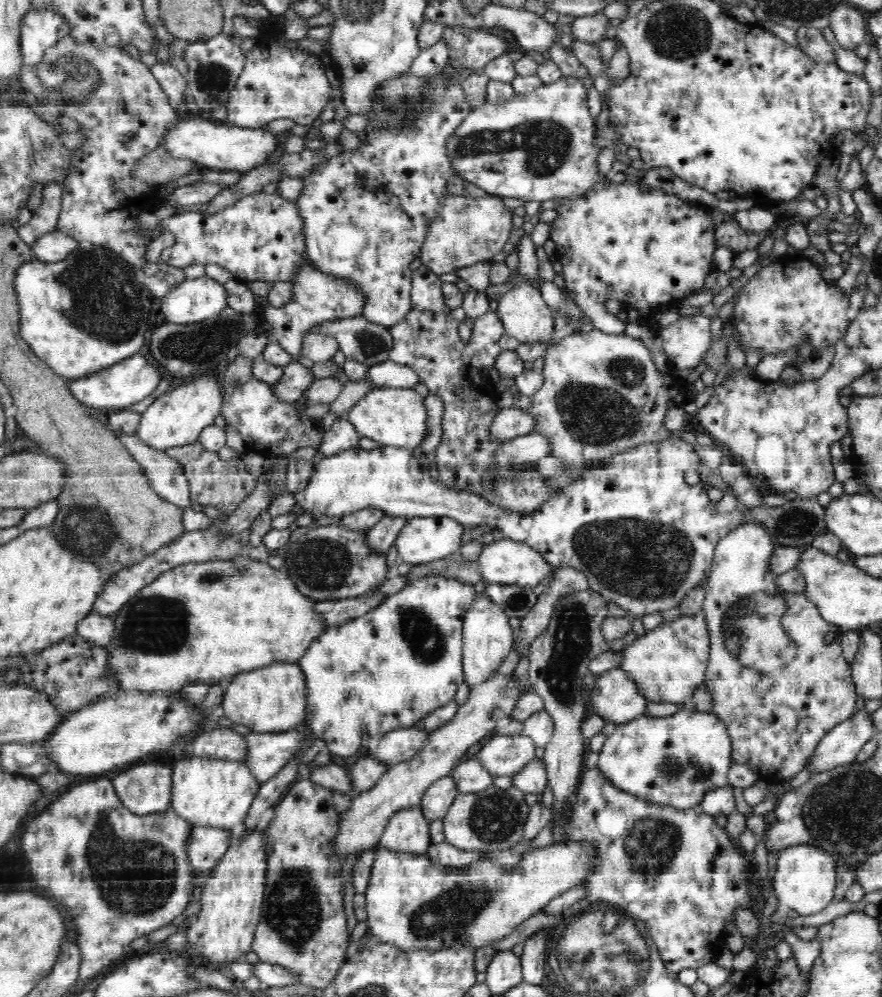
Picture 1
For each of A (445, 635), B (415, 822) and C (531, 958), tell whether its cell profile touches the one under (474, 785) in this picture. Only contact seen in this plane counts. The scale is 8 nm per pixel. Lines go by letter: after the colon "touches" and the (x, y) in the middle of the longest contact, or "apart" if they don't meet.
A: apart
B: apart
C: apart

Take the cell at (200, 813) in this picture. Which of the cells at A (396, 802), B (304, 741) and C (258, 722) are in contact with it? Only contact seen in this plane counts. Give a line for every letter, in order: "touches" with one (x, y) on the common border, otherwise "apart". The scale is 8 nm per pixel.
A: apart
B: touches (252, 772)
C: apart

